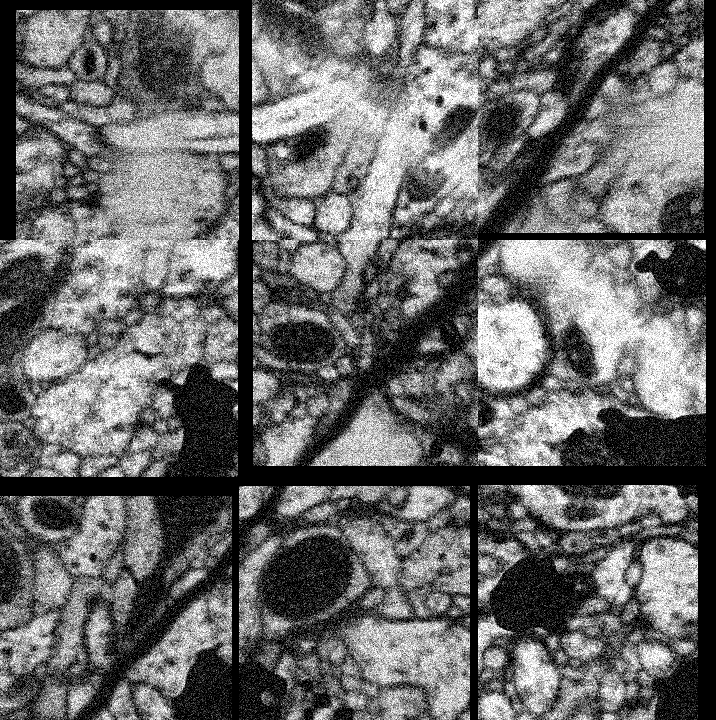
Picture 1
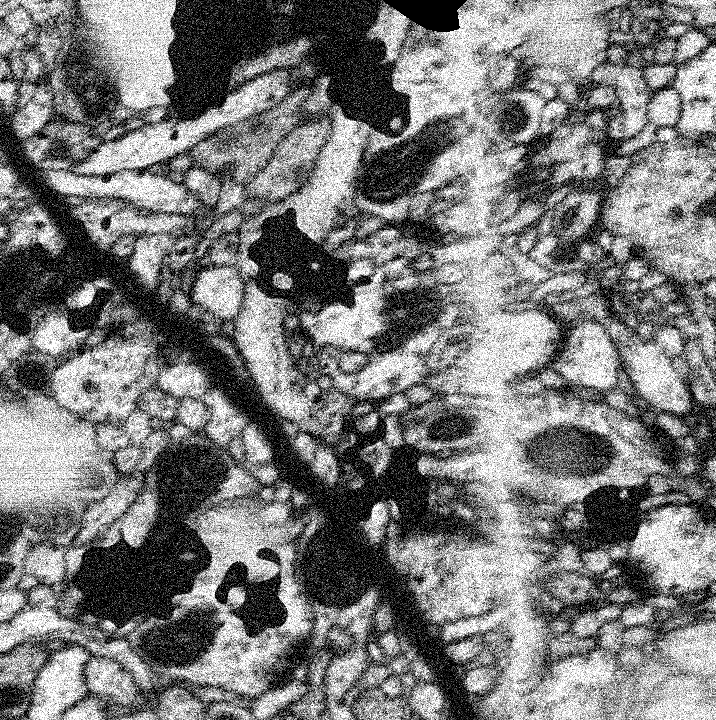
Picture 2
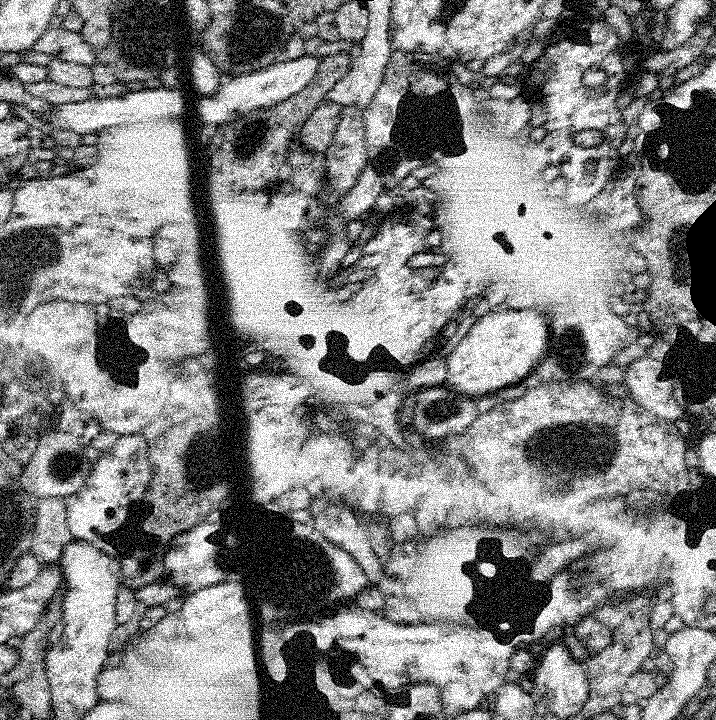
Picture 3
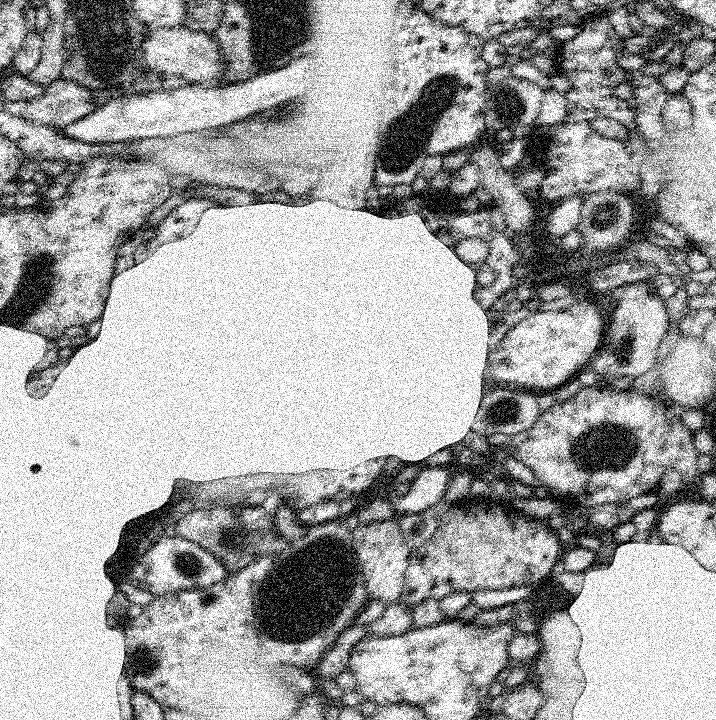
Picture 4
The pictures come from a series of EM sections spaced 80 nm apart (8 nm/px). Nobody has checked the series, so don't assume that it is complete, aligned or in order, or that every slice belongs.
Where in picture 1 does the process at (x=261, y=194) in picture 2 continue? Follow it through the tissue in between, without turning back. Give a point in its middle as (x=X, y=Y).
(x=357, y=161)

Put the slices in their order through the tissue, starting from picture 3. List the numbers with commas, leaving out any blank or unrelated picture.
3, 1, 4, 2

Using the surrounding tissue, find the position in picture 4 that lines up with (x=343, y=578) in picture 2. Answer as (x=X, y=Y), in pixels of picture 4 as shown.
(x=299, y=614)

